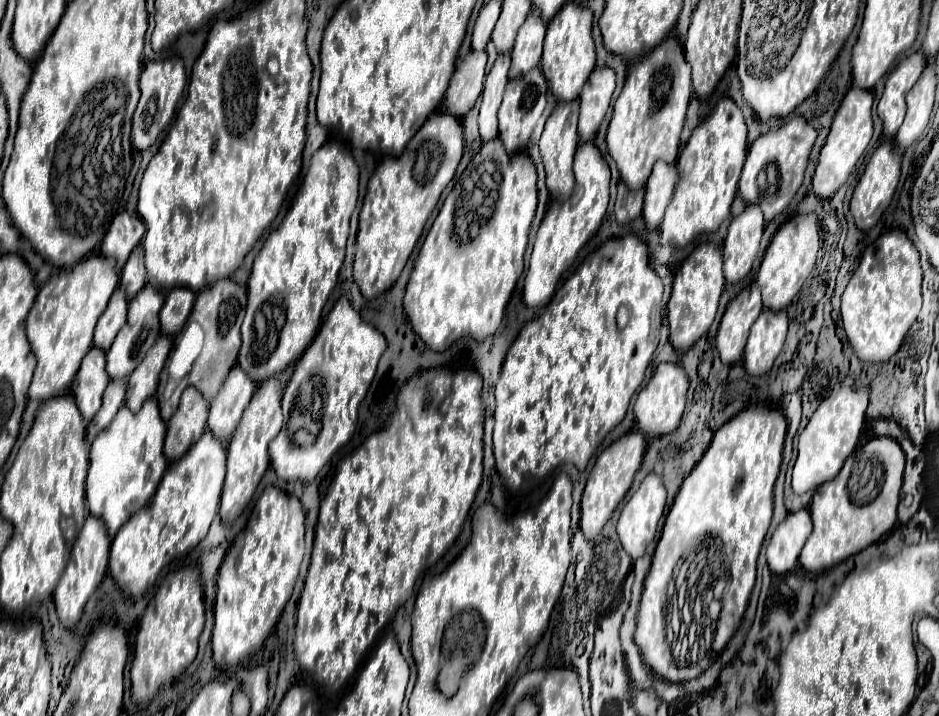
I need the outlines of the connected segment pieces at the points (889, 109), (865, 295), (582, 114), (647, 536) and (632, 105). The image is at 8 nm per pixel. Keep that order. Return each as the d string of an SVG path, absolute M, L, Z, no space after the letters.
M917 51L897 63L885 81L885 93L877 105L877 115L883 121L883 135L895 137L905 117L905 95L911 91L923 73L923 55Z
M905 231L883 233L861 257L843 297L841 319L855 355L867 363L885 363L901 347L907 331L921 311L919 251Z
M597 67L581 91L579 111L579 137L581 141L593 141L599 125L607 113L615 91L615 71L609 67Z
M649 473L621 511L617 533L623 549L639 559L655 539L659 519L665 507L665 487L657 473Z
M669 37L649 55L637 61L625 81L621 95L615 101L613 117L607 131L607 147L615 159L621 179L629 189L643 189L655 161L673 165L679 153L679 137L685 121L685 111L691 101L691 67L683 57L683 47Z

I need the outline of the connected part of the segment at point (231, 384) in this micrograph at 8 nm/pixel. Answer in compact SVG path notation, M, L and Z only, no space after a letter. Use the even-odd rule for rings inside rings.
M233 367L229 377L225 379L221 391L211 401L207 427L221 441L229 441L235 433L245 407L249 405L255 391L255 383L241 371L241 367Z

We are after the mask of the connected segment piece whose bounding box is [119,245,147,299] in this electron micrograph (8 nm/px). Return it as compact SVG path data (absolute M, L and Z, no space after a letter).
M139 245L131 253L131 257L123 269L123 275L121 275L119 287L125 291L127 299L133 299L141 291L141 287L145 285L145 275L147 275L147 271L145 271L145 261L143 261L143 247Z

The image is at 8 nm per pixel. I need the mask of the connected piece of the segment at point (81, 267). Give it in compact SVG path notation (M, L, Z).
M89 255L77 267L55 273L41 287L35 305L27 315L27 337L33 353L37 355L37 369L29 387L29 399L43 401L65 395L65 391L71 387L71 381L75 379L81 359L93 347L97 319L103 315L117 285L119 273L115 273L113 259Z

